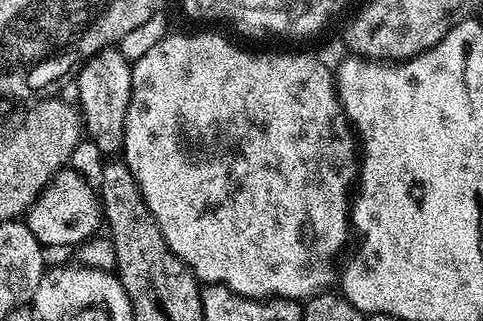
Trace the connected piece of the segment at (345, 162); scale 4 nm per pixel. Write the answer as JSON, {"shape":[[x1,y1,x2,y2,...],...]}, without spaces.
{"shape":[[184,31,181,35,165,34,152,48,147,49,144,56,132,63,132,96,130,97,128,117,124,127,122,159,123,162,128,164,132,174,136,176,136,184,140,186,140,192,150,209,150,213,162,229,162,237,166,241,166,245,192,270,192,274,196,276,197,280,208,285,220,283,224,287,229,287,234,293,245,295,247,299,261,301,273,297,304,301,325,289,331,288,335,279,337,282,336,258,343,253,344,246,348,243,348,227,350,231,350,195,348,199,348,190,351,187,353,190,358,179,358,136,353,124,348,122,348,114,344,106,340,104,337,76,334,74,333,68,331,71,318,56,311,55,308,51,251,51,248,47,239,47,234,40,227,39,226,36,219,35,216,31]]}

